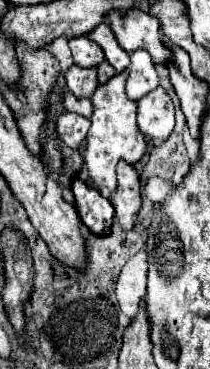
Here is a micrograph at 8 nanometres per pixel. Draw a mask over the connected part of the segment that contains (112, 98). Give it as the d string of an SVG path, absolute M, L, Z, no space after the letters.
M128 71L114 75L108 83L98 85L96 93L92 95L94 115L90 117L92 127L88 131L88 147L84 153L84 163L88 167L88 181L100 191L114 191L116 189L116 165L120 159L128 163L140 161L146 151L146 137L140 133L136 125L136 103L128 99L124 85L126 85Z

